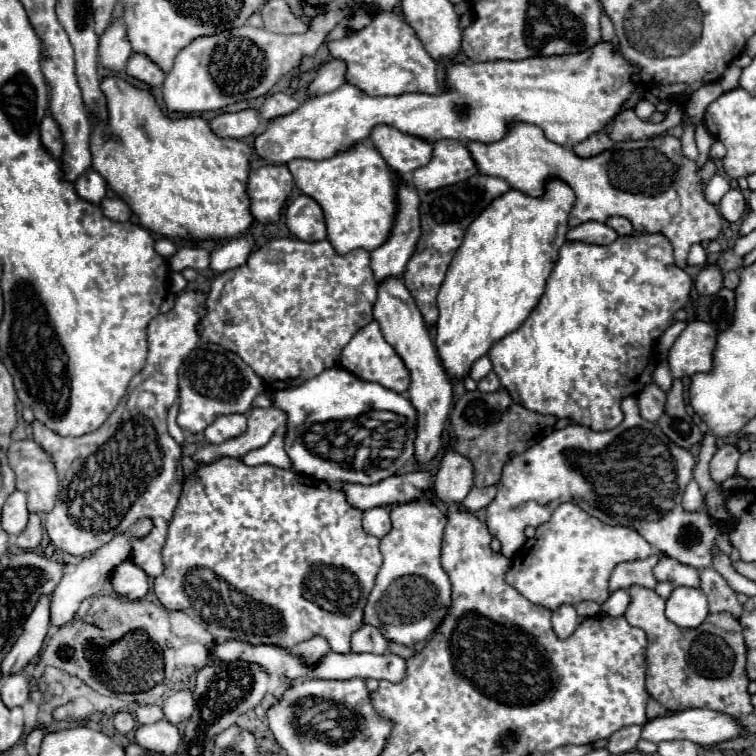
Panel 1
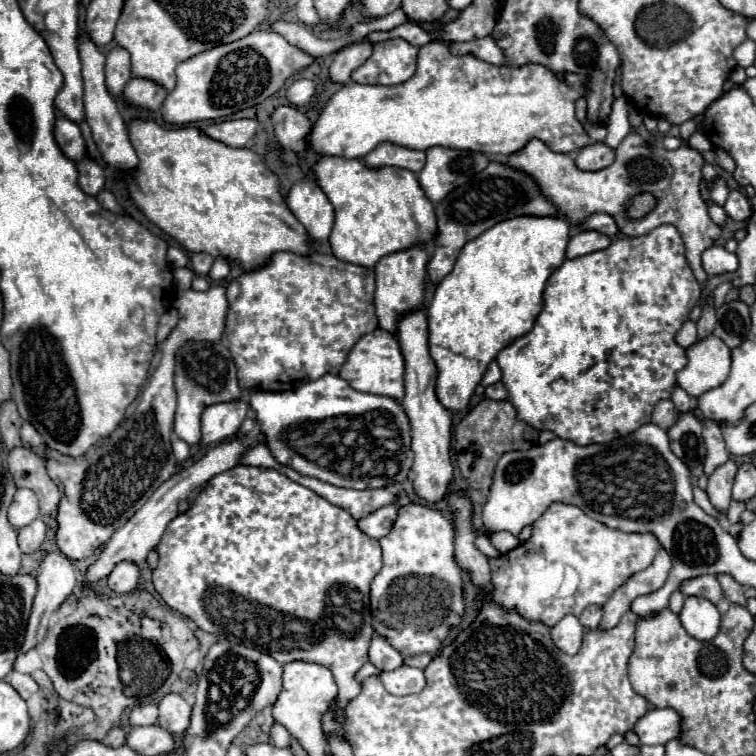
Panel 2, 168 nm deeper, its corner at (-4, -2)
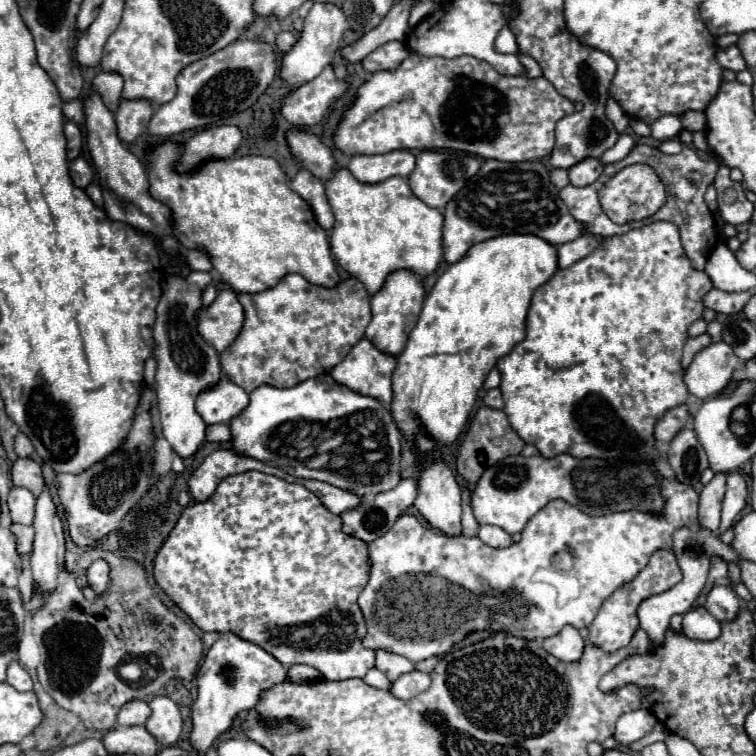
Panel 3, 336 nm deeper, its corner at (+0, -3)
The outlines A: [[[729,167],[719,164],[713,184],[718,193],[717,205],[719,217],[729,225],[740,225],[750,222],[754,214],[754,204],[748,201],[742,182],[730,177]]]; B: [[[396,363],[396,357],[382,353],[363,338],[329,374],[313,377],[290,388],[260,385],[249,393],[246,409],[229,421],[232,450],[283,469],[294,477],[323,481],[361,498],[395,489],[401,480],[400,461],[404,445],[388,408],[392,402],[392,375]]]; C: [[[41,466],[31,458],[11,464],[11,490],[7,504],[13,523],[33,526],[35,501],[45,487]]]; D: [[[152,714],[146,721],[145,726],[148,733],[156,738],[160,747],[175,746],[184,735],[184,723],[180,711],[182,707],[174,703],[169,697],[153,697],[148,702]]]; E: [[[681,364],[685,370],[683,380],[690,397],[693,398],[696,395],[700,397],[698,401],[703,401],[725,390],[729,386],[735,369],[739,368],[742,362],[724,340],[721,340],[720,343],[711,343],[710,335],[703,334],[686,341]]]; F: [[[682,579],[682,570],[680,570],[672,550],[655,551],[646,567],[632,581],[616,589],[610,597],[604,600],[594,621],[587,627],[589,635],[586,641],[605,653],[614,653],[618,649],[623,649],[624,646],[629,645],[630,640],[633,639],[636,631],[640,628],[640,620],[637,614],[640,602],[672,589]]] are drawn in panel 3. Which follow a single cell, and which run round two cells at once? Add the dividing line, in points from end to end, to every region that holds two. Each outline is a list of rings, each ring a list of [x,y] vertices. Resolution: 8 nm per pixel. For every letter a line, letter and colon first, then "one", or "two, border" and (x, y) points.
A: one
B: two, border (329, 373), (337, 382), (344, 384), (351, 390), (374, 397), (387, 405)
C: two, border (12, 486), (27, 488), (35, 498)
D: one
E: two, border (711, 344), (702, 348), (692, 358), (685, 370)
F: one

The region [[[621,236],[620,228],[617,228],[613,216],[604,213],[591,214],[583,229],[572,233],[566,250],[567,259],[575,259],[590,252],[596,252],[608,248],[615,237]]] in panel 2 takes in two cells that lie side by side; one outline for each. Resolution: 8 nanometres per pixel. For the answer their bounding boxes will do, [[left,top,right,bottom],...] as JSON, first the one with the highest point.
[[583,213,621,239],[566,229,613,259]]

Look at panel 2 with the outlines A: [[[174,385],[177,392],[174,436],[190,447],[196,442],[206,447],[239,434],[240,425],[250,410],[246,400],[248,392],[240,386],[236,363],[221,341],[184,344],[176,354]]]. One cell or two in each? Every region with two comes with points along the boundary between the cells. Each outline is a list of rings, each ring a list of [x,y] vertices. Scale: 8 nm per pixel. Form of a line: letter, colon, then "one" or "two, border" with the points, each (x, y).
A: two, border (245, 398), (221, 401), (208, 405), (203, 410), (200, 416), (201, 443)

